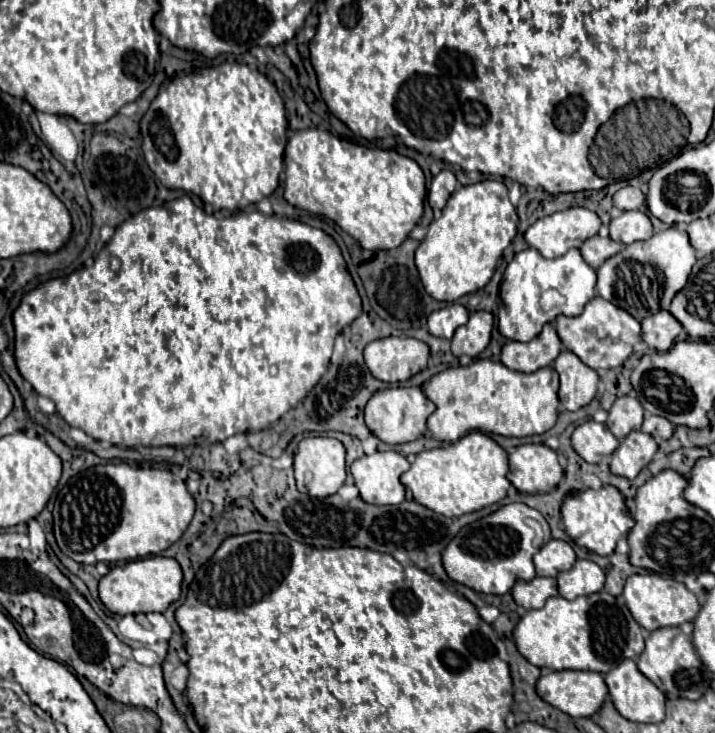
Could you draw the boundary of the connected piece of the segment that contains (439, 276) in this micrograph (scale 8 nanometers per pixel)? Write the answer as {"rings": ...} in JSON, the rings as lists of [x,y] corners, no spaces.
{"rings":[[[483,180],[483,182],[471,184],[471,186],[461,186],[459,190],[455,190],[455,194],[451,194],[447,206],[443,208],[441,218],[437,218],[429,224],[425,240],[415,250],[415,266],[419,270],[419,278],[421,278],[427,294],[441,302],[455,302],[461,296],[483,288],[491,280],[503,250],[515,238],[517,222],[519,222],[519,218],[517,218],[515,206],[509,202],[507,186],[503,182]]]}

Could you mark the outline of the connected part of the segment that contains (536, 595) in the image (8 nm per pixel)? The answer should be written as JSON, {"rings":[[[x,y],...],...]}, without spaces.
{"rings":[[[535,576],[533,580],[525,582],[525,580],[517,580],[513,590],[513,600],[523,606],[525,610],[531,608],[543,608],[547,598],[557,594],[557,586],[555,586],[555,578],[541,578]]]}

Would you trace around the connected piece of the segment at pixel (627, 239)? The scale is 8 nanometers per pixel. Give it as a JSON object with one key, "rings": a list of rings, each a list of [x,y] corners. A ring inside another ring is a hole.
{"rings":[[[633,210],[633,212],[623,212],[619,218],[611,220],[611,238],[615,242],[631,244],[637,240],[647,240],[653,236],[653,226],[647,214]]]}

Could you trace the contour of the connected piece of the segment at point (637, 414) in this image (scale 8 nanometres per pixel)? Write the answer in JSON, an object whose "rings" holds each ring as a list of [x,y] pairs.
{"rings":[[[621,396],[613,402],[611,410],[609,410],[609,418],[607,418],[607,428],[619,438],[623,440],[631,430],[639,430],[641,422],[643,422],[643,406],[637,398],[633,396]]]}

